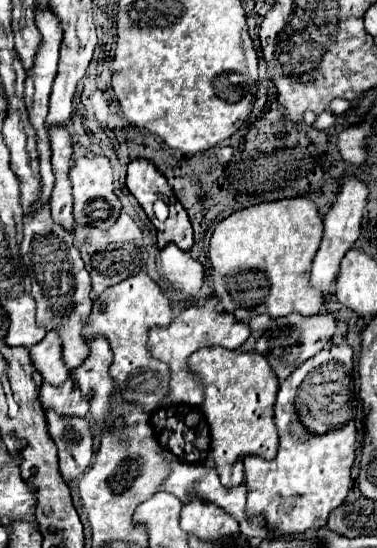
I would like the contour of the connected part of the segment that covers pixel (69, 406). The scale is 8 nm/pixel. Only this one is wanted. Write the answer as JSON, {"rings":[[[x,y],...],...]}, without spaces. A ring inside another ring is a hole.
{"rings":[[[70,378],[60,388],[42,384],[40,404],[44,410],[56,410],[56,414],[60,416],[86,418],[88,414],[88,396],[82,396],[80,388],[76,388]]]}

